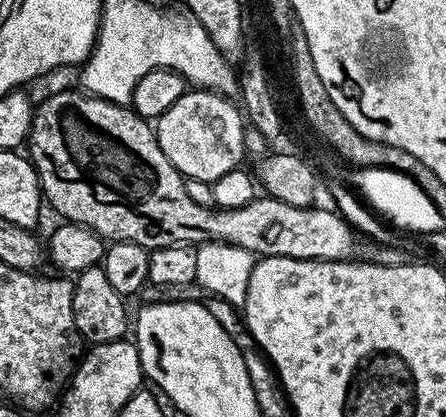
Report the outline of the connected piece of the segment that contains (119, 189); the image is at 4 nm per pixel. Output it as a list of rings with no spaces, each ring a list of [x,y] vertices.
[[[74,88],[61,91],[60,94],[53,95],[52,98],[36,104],[31,114],[31,130],[29,136],[29,146],[31,145],[30,160],[35,166],[35,171],[39,175],[39,188],[42,196],[45,198],[48,206],[52,205],[57,212],[60,213],[64,222],[73,225],[83,225],[86,229],[92,229],[98,237],[103,238],[104,242],[114,243],[116,241],[128,241],[129,243],[137,243],[146,249],[164,249],[167,245],[190,245],[199,247],[202,241],[224,241],[224,246],[238,247],[240,250],[246,251],[251,255],[259,257],[292,257],[293,259],[309,259],[310,261],[350,261],[356,256],[355,253],[355,237],[356,230],[348,225],[347,220],[339,216],[334,208],[319,209],[320,207],[312,207],[310,209],[298,209],[289,203],[281,203],[277,199],[266,195],[256,196],[255,200],[245,203],[245,207],[237,207],[236,209],[221,209],[199,206],[193,203],[193,199],[189,199],[189,191],[185,191],[185,178],[183,174],[177,172],[173,167],[173,163],[169,163],[169,159],[165,155],[165,151],[161,151],[159,141],[155,137],[154,128],[149,124],[148,118],[139,117],[135,114],[135,110],[126,106],[118,105],[112,101],[106,101],[100,97],[93,97],[86,92],[77,93]]]

